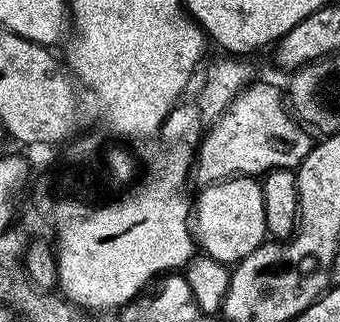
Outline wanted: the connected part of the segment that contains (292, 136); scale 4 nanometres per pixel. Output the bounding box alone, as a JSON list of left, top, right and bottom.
[193,80,312,185]

